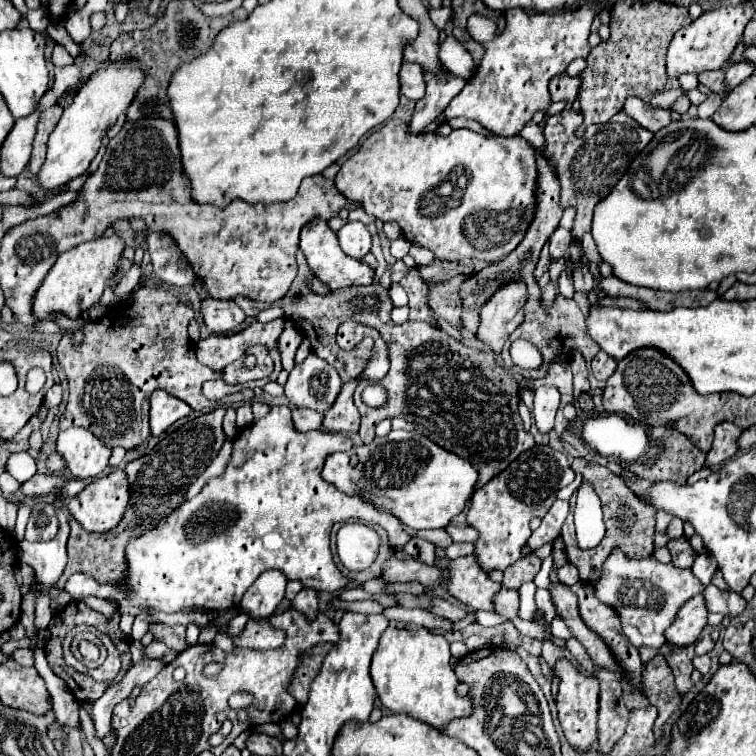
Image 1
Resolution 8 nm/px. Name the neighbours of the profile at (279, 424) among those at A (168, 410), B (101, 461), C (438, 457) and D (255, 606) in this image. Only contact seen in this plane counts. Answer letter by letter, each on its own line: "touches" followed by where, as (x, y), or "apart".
A: apart
B: apart
C: touches (356, 494)
D: touches (255, 580)

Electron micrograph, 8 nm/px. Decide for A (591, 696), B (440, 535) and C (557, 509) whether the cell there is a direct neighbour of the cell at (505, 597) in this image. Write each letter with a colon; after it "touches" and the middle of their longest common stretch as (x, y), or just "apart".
A: apart
B: apart
C: apart

